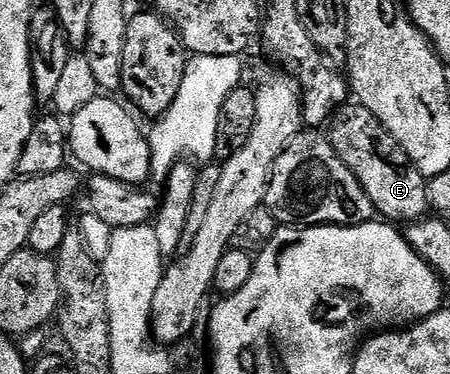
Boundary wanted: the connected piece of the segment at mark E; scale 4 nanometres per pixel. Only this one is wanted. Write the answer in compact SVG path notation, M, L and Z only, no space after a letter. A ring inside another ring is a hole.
M346 102L333 113L328 128L329 145L355 174L367 198L371 198L374 209L380 215L382 212L386 221L416 222L430 211L427 178L409 163L408 154L393 143L388 130L381 125L379 118L375 118L375 114L371 114L371 110L364 108L360 102Z

